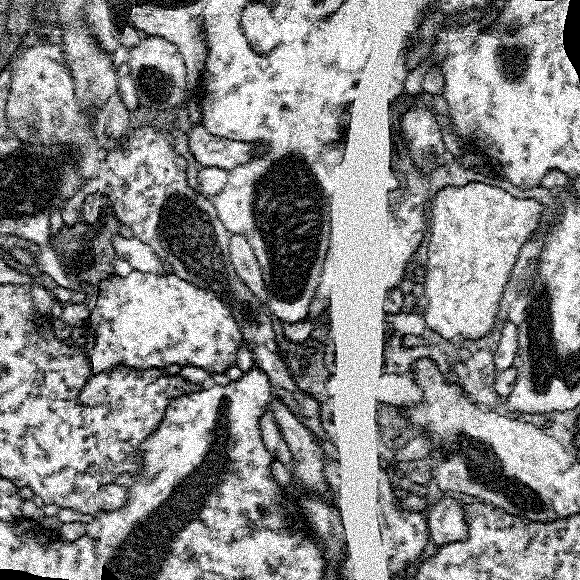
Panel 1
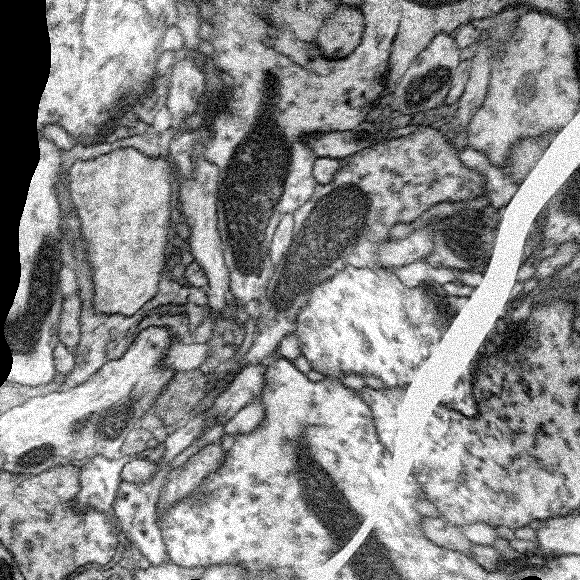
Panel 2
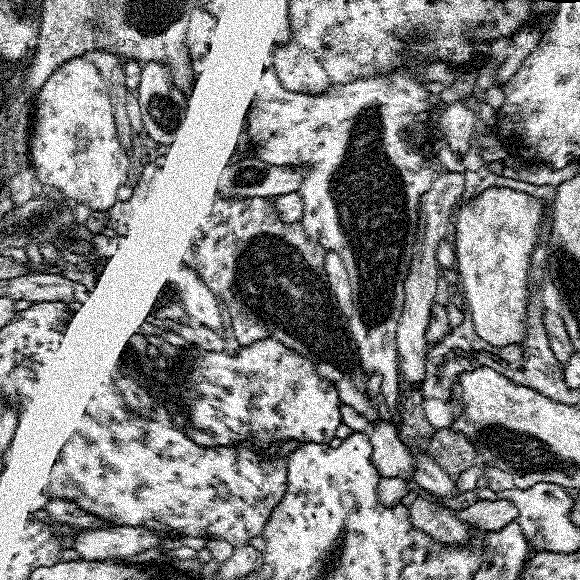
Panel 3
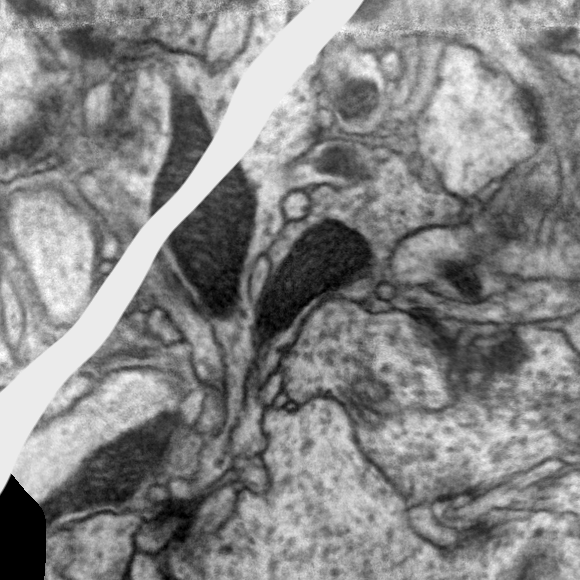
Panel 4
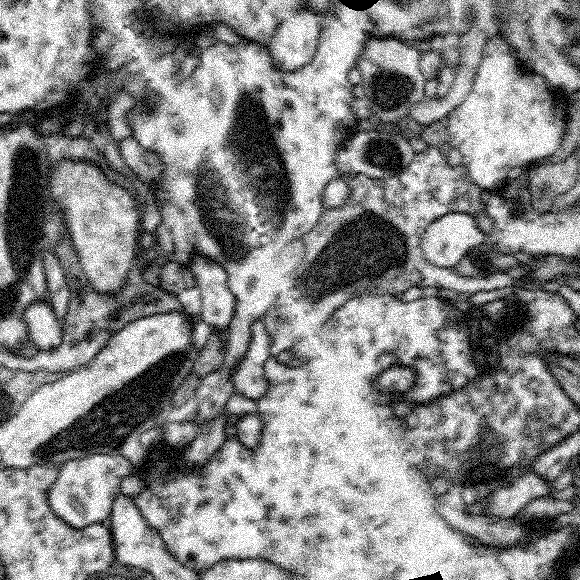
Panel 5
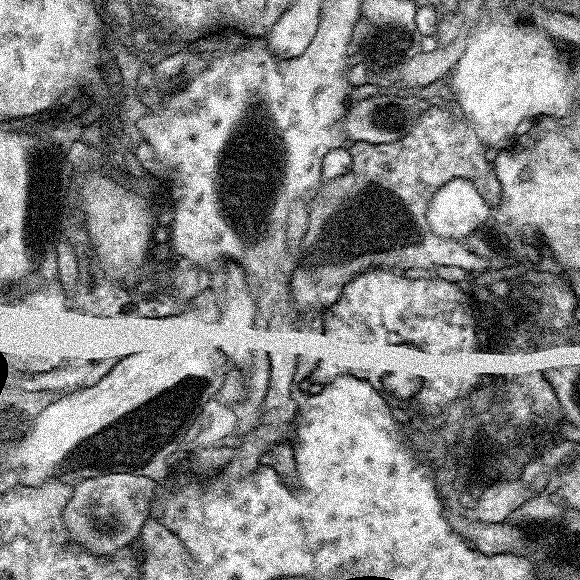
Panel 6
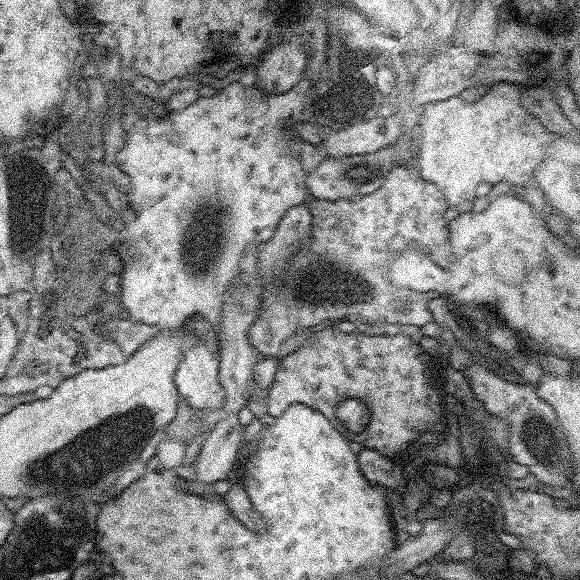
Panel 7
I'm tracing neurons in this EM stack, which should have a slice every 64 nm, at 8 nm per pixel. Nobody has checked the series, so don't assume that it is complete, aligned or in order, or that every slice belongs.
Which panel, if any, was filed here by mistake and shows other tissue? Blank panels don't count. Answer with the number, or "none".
none

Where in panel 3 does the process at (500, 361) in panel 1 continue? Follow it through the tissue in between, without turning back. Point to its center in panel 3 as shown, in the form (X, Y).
(555, 325)

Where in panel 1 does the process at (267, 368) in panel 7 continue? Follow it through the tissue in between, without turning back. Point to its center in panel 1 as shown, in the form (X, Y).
(246, 361)

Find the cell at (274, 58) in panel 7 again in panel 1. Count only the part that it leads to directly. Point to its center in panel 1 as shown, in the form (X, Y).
(262, 33)

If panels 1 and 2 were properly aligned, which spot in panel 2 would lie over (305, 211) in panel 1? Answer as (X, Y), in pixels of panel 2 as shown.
(240, 186)

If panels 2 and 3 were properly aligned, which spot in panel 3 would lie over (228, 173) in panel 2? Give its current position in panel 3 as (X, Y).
(402, 197)

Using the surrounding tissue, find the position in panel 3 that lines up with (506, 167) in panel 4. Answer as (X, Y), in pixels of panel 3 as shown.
(61, 190)

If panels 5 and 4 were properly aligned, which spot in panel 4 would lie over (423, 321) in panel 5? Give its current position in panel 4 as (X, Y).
(393, 335)

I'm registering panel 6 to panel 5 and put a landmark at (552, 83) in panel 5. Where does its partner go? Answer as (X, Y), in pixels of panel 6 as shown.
(552, 34)

